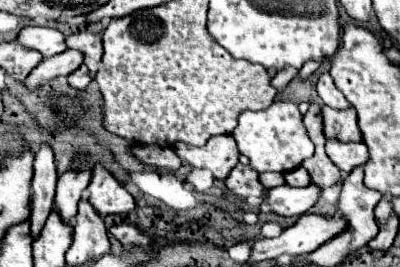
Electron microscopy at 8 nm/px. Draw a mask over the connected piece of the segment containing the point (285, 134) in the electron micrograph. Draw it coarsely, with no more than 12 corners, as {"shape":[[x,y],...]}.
{"shape":[[298,105],[242,111],[232,135],[258,173],[314,153]]}

